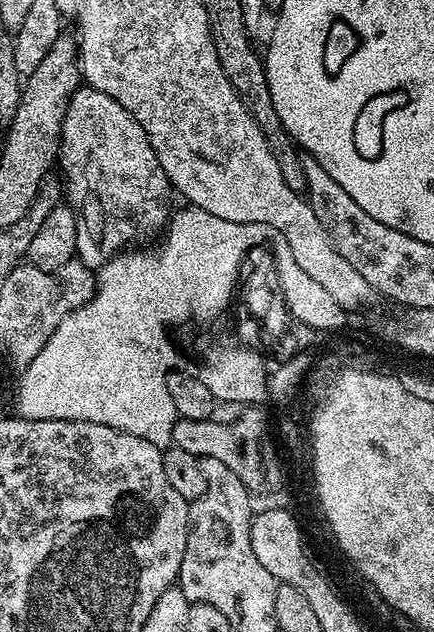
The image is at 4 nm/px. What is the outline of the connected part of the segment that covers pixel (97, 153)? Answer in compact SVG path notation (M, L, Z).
M81 86L70 98L62 122L58 168L64 171L66 204L76 219L76 256L87 268L99 270L125 246L140 246L143 240L155 241L167 228L174 208L174 189L168 183L166 170L162 170L162 162L158 162L158 154L146 130L142 130L138 121L121 104L114 102L110 94Z

